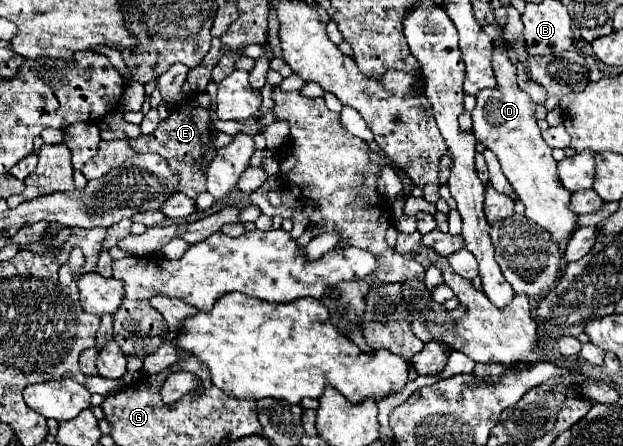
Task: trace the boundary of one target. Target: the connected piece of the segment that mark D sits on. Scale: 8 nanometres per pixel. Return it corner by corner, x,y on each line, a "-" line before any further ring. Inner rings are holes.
501,46
493,48
493,70
497,88
481,90
477,94
477,106
471,112
473,134
479,144
497,156
503,174
525,204
525,216
551,232
559,246
565,246
577,226
577,216
569,210
571,194
561,188
557,180
557,162
551,156
551,148
541,138
541,130
535,120
535,102
517,86
515,64
505,56

